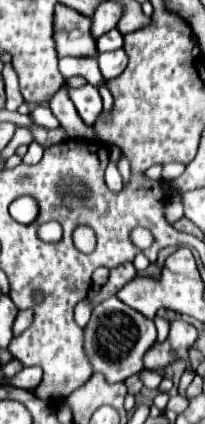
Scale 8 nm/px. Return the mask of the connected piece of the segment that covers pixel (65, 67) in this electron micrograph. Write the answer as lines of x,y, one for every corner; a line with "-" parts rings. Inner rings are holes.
70,56
68,58
60,58
60,72
62,72
64,78
84,76
94,86
98,86
102,82
102,74
100,74
96,56
92,56
92,58
86,58
86,56
80,56
80,58
70,58

